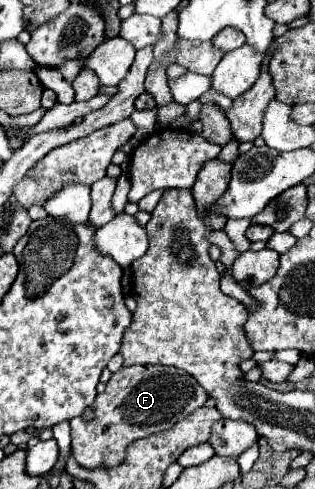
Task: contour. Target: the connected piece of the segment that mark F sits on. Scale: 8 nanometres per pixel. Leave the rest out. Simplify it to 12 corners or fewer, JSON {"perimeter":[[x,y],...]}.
{"perimeter":[[121,367],[79,417],[71,451],[113,467],[125,447],[207,401],[183,369]]}

